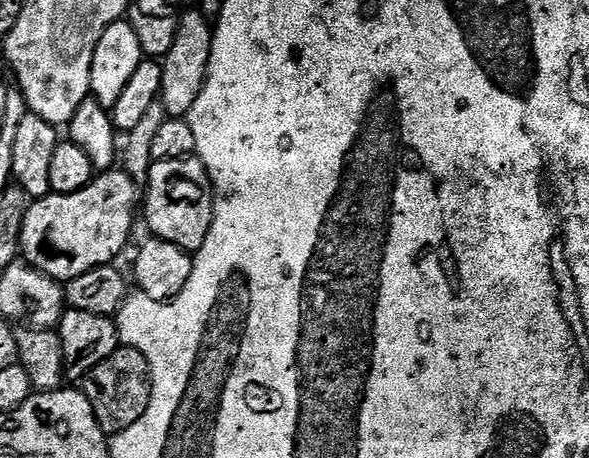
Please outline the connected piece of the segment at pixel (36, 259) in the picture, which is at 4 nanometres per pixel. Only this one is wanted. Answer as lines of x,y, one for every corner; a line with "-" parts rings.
121,168
99,173
80,192
52,192
31,201
24,216
21,257
63,284
76,276
84,276
84,272
92,272
92,268
109,266
130,242
137,206
139,209
139,187

